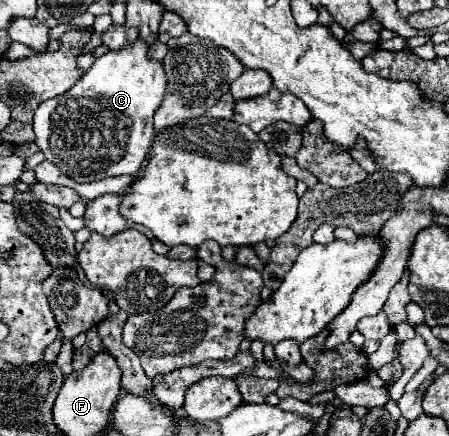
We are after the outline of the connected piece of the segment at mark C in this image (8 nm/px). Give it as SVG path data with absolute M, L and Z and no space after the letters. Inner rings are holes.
M137 40L123 50L111 50L65 94L35 110L35 144L63 174L75 182L137 174L153 144L153 114L163 102L167 76L161 62L147 56L149 46Z

